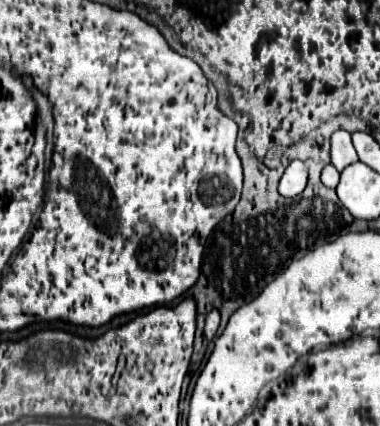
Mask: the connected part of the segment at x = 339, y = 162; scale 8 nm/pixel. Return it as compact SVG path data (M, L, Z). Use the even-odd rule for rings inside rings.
M338 130L332 134L332 164L342 172L346 166L358 162L358 154L350 142L350 132L346 130Z

